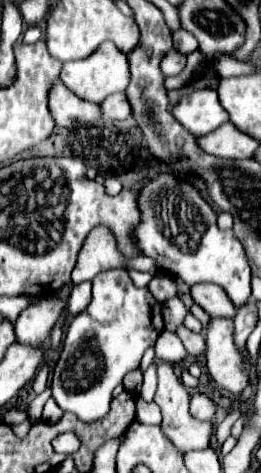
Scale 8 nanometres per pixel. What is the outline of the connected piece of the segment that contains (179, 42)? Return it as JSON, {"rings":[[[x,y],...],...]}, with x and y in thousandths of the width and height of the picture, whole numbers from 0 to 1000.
{"rings":[[[686,61],[686,66],[663,70],[663,99],[670,99],[686,112],[716,116],[716,112],[732,112],[732,108],[755,104],[755,82],[747,82],[724,66]]]}

